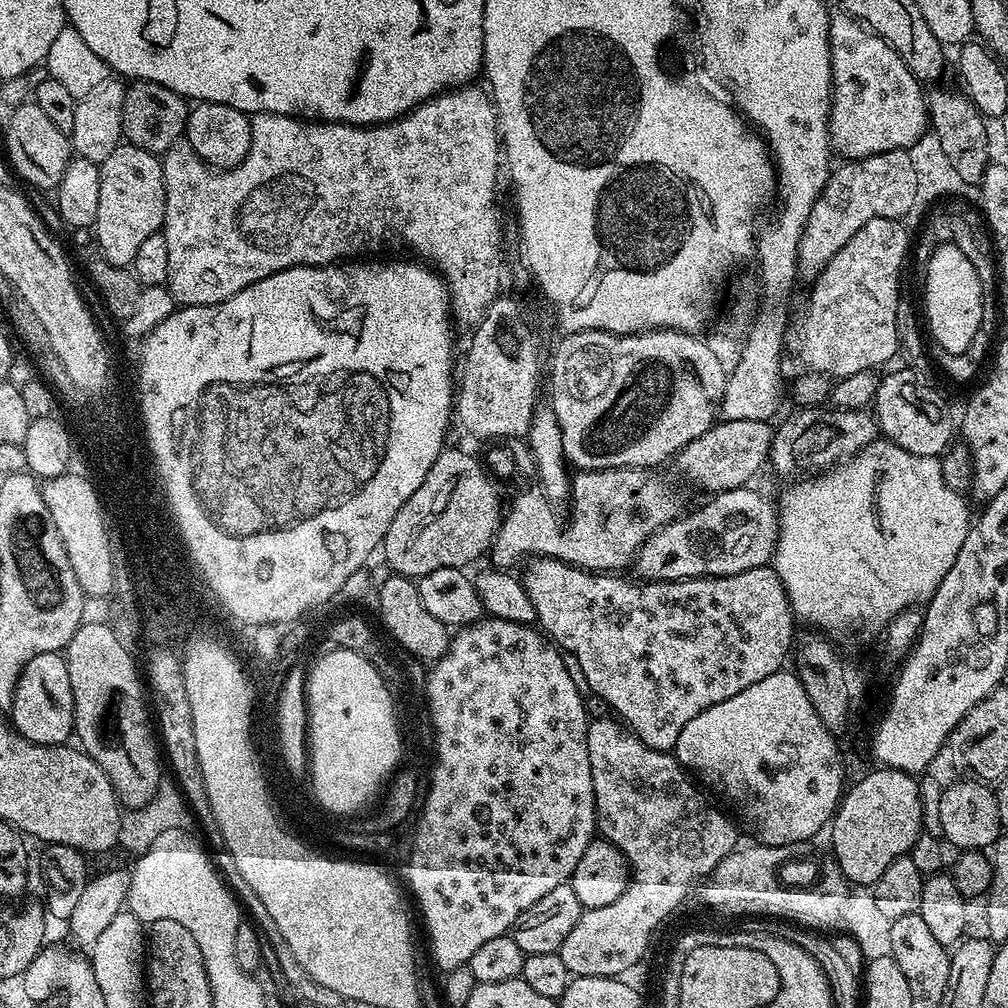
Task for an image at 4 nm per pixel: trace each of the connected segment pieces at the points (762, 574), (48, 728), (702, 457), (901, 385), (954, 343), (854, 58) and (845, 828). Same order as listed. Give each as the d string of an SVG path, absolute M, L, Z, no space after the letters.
M537 556L527 564L522 579L530 602L534 602L536 624L547 633L551 643L576 659L579 675L582 680L584 675L583 683L592 687L593 694L601 696L643 744L659 752L671 753L682 728L708 707L725 702L762 678L781 671L794 644L792 607L772 566L733 576L676 581L637 582L623 580L620 574L606 574L602 580L588 580L584 584L585 569L563 564L561 560Z
M58 652L38 654L24 665L14 690L10 724L34 744L67 745L73 739L75 726L74 694L70 686L65 657Z
M721 419L706 434L694 438L681 452L676 453L674 464L688 468L688 480L696 488L705 488L708 494L734 490L751 485L760 467L767 465L772 451L773 425L766 420L734 422Z
M904 366L901 372L892 372L888 377L881 379L877 386L877 392L874 397L874 415L876 417L876 427L879 435L890 441L891 444L902 446L910 454L919 456L939 457L953 443L952 432L954 436L954 416L948 413L948 408L940 404L940 392L936 388L931 388L922 377L916 372L911 372L911 367Z
M940 244L930 254L923 265L924 268L924 316L928 319L928 332L936 339L939 351L961 355L969 351L977 343L980 328L985 327L984 310L986 307L986 293L981 274L974 268L973 263L966 258L958 246L952 244Z
M843 10L831 13L828 21L830 66L832 67L832 105L828 115L828 137L833 153L845 161L861 160L879 152L911 149L929 131L928 101L921 81L898 58L898 54L875 32L869 32L860 21Z
M883 766L868 772L852 789L843 793L839 807L830 821L832 852L845 880L856 884L875 885L882 870L899 856L912 850L924 827L924 804L920 801L917 777L896 768Z

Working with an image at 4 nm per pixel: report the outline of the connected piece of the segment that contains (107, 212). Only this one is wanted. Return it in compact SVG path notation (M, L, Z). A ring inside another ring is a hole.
M127 142L101 162L98 186L98 218L94 225L94 244L100 247L103 263L127 268L134 262L134 254L150 234L164 226L164 166L161 157Z

